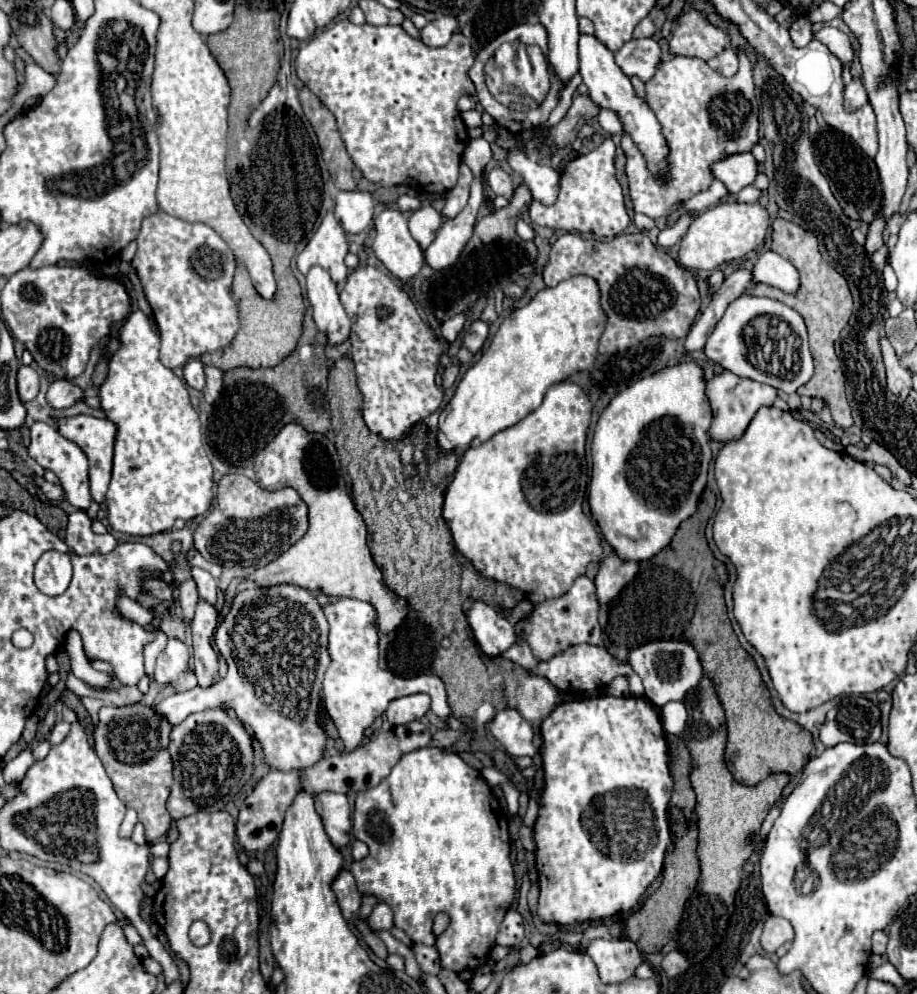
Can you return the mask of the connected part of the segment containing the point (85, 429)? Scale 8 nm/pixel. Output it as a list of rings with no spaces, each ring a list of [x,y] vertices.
[[[75,415],[75,417],[57,417],[55,419],[57,429],[63,437],[69,441],[75,441],[89,459],[89,485],[91,485],[91,497],[101,505],[105,501],[105,493],[111,481],[111,457],[113,457],[113,445],[115,445],[115,425],[107,419],[97,419],[89,415]]]

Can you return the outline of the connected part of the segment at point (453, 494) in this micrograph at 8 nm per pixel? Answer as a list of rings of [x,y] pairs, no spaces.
[[[561,381],[555,383],[547,393],[545,399],[541,403],[539,409],[535,409],[533,413],[529,413],[525,419],[521,419],[519,423],[495,433],[489,441],[481,443],[479,447],[469,447],[457,465],[455,477],[449,483],[447,491],[445,491],[445,505],[443,505],[443,517],[453,533],[455,545],[457,549],[463,553],[463,557],[467,557],[473,567],[487,579],[511,585],[519,591],[525,593],[525,597],[531,601],[533,609],[535,605],[541,605],[543,601],[549,601],[551,597],[561,597],[563,593],[567,593],[567,589],[571,589],[573,581],[581,575],[585,575],[585,569],[589,563],[599,563],[601,555],[603,555],[603,547],[601,547],[601,537],[595,529],[595,525],[591,523],[591,519],[585,515],[583,511],[583,501],[585,501],[585,491],[587,491],[587,483],[589,483],[589,475],[587,475],[587,459],[585,459],[585,441],[587,441],[587,429],[591,423],[591,399],[587,397],[587,393],[583,393],[583,389],[579,389],[579,385],[575,385],[573,381]]]

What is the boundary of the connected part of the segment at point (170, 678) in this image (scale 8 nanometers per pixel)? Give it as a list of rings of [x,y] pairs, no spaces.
[[[169,639],[163,653],[157,657],[155,679],[161,685],[175,685],[177,691],[187,691],[197,685],[197,677],[189,671],[189,647],[179,639]]]

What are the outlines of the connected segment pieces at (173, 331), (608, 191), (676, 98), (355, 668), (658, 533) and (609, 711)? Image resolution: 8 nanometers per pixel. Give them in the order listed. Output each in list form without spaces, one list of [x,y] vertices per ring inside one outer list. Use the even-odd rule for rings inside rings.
[[[157,211],[143,219],[133,267],[153,309],[161,335],[159,359],[169,369],[183,367],[193,357],[217,351],[233,341],[241,323],[231,281],[235,255],[229,245],[205,223],[189,223]]]
[[[607,137],[597,149],[575,157],[561,175],[561,187],[557,201],[553,205],[543,205],[533,201],[529,207],[529,219],[535,225],[551,227],[557,231],[579,231],[581,235],[595,237],[615,237],[627,229],[631,223],[625,205],[621,185],[615,177],[615,143]]]
[[[741,47],[741,67],[733,77],[724,77],[701,59],[673,57],[667,63],[659,63],[659,69],[645,87],[645,101],[655,111],[669,143],[673,181],[663,187],[653,173],[647,171],[645,159],[639,151],[627,151],[627,179],[633,209],[657,219],[675,203],[687,201],[711,185],[713,177],[709,175],[709,163],[731,153],[751,151],[759,141],[757,99],[753,91],[751,61],[745,47]]]
[[[339,599],[323,607],[329,621],[329,655],[331,665],[323,679],[323,705],[327,715],[339,729],[339,737],[345,743],[345,753],[355,751],[365,735],[365,729],[385,713],[389,701],[413,693],[431,695],[431,711],[447,721],[453,713],[447,703],[445,683],[437,675],[417,675],[411,679],[395,677],[389,671],[383,671],[377,663],[377,613],[371,603],[357,599]]]
[[[685,361],[685,363],[677,363],[671,367],[663,367],[659,373],[653,373],[651,377],[643,377],[639,381],[635,381],[633,385],[629,385],[627,389],[619,391],[611,403],[607,405],[607,409],[601,413],[597,427],[595,427],[595,437],[593,437],[593,445],[591,445],[591,459],[593,459],[593,469],[591,469],[591,483],[589,483],[589,507],[591,507],[591,515],[597,519],[597,525],[601,529],[601,533],[605,535],[605,539],[611,543],[613,551],[625,559],[625,561],[647,561],[653,555],[657,555],[663,547],[667,547],[675,535],[675,531],[679,529],[681,521],[689,519],[695,511],[697,511],[697,501],[705,489],[707,483],[707,469],[709,463],[713,459],[711,453],[711,439],[709,439],[709,427],[711,427],[711,405],[707,401],[707,393],[705,393],[705,377],[703,377],[703,369],[695,363],[695,361]]]
[[[601,695],[601,697],[591,697],[591,699],[581,699],[581,701],[567,701],[557,705],[549,717],[543,719],[541,723],[541,757],[543,757],[543,773],[545,773],[545,783],[543,783],[543,793],[541,793],[541,803],[539,803],[539,817],[535,821],[535,843],[537,843],[537,871],[539,871],[539,887],[541,887],[541,897],[539,897],[539,919],[543,923],[555,923],[555,925],[573,925],[573,923],[583,923],[583,921],[597,921],[597,919],[607,919],[613,917],[615,913],[625,913],[631,907],[637,905],[645,889],[655,881],[655,877],[661,873],[663,859],[669,851],[673,851],[673,839],[671,839],[671,829],[669,829],[669,819],[667,819],[667,807],[671,799],[671,757],[669,757],[669,745],[665,739],[663,731],[663,721],[659,709],[647,699],[647,697],[613,697],[613,695]]]

